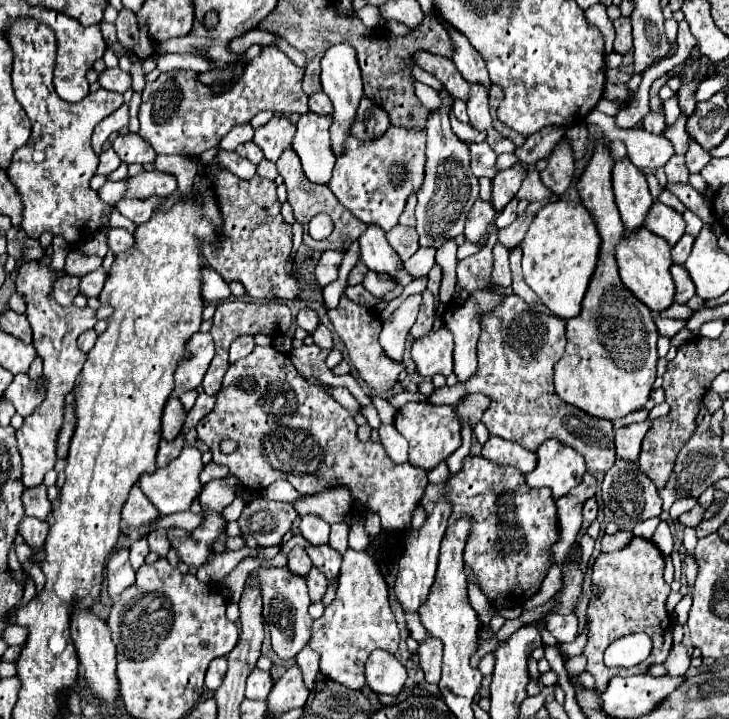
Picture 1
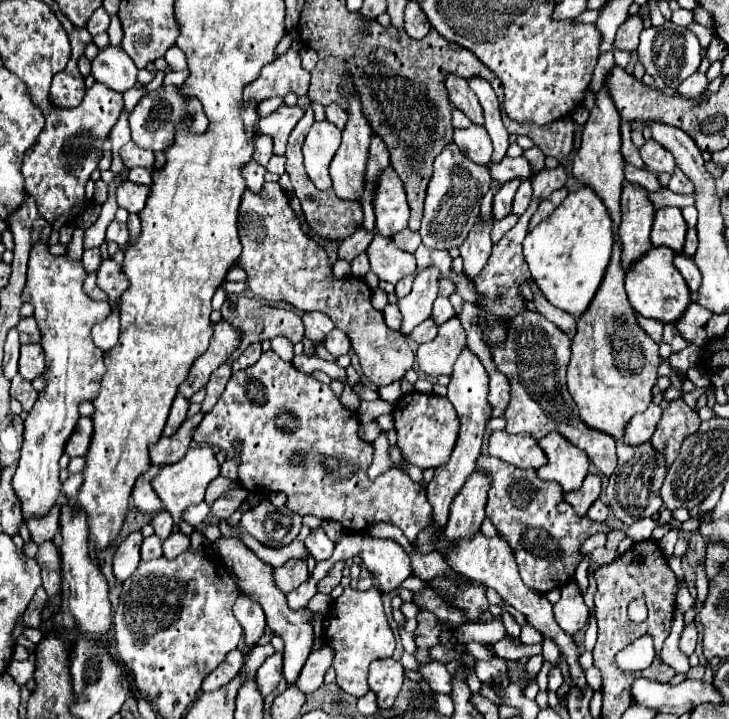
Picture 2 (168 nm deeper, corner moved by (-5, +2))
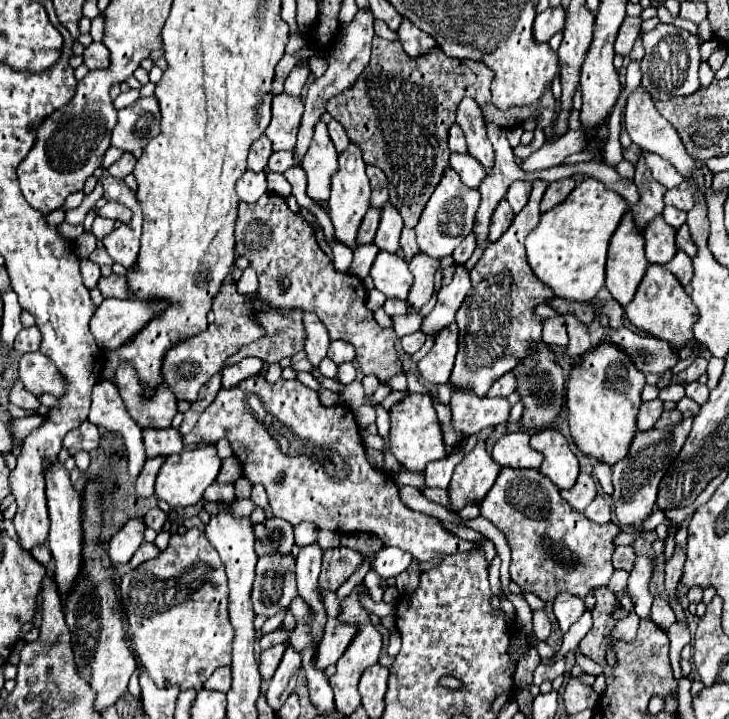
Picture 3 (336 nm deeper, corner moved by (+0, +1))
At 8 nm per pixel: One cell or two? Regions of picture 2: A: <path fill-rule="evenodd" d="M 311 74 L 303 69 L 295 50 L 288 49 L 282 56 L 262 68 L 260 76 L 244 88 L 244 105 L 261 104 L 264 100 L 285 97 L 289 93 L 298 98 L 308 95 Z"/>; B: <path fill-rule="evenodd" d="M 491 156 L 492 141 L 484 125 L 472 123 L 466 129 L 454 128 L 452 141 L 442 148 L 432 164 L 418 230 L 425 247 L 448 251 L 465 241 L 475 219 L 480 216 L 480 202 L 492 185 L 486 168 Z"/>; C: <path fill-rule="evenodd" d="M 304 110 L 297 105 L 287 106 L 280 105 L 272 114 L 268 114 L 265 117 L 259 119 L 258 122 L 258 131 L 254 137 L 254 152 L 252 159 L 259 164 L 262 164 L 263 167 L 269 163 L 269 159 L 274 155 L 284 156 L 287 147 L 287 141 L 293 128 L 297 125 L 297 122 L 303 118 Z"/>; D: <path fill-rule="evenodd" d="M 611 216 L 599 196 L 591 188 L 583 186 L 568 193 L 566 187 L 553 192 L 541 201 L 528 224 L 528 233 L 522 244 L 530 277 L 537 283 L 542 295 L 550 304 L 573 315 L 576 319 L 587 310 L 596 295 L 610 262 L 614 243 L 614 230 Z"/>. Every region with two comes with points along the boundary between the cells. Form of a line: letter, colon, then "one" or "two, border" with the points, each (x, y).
A: one
B: two, border (452, 140), (475, 163), (485, 165)
C: two, border (257, 133), (266, 134), (271, 138), (274, 154)
D: two, border (568, 193), (545, 219), (539, 221), (528, 231)

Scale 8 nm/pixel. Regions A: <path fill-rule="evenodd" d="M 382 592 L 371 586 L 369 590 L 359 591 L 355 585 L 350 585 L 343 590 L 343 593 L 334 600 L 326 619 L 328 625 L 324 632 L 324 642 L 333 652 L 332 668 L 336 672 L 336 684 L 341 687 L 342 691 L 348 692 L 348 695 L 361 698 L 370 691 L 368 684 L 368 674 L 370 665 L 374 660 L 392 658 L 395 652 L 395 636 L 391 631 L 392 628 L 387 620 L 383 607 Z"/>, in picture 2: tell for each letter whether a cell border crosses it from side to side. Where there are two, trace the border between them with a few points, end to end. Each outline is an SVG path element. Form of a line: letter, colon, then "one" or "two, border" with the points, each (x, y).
A: one

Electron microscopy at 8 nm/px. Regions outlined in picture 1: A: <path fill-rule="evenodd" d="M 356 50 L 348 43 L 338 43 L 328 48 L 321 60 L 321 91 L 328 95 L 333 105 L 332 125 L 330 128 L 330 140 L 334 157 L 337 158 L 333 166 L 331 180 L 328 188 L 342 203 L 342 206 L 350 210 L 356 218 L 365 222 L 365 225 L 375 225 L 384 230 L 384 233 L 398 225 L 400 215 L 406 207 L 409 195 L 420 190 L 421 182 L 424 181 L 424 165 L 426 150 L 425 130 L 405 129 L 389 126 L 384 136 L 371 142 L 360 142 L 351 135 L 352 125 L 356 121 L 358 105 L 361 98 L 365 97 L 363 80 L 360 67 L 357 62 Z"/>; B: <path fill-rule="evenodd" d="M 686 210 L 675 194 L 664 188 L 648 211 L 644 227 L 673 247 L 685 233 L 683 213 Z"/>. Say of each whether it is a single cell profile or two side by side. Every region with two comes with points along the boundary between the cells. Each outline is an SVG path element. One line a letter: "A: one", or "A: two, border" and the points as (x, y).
A: two, border (351, 135), (346, 139), (344, 150), (337, 158)
B: two, border (655, 201), (669, 205), (682, 214)

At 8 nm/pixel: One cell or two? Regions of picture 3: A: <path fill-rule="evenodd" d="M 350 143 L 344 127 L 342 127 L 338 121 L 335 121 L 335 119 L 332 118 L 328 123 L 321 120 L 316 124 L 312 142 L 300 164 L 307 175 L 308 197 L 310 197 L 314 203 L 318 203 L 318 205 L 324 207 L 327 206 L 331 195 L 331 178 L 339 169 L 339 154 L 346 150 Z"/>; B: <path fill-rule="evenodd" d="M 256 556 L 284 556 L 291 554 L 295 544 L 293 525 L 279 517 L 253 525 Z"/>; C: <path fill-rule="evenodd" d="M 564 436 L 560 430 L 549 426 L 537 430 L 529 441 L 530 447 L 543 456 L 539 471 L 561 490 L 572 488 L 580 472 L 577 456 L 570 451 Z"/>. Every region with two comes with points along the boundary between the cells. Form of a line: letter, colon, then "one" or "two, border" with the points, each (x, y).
A: two, border (327, 123), (327, 135), (339, 153)
B: one
C: one

